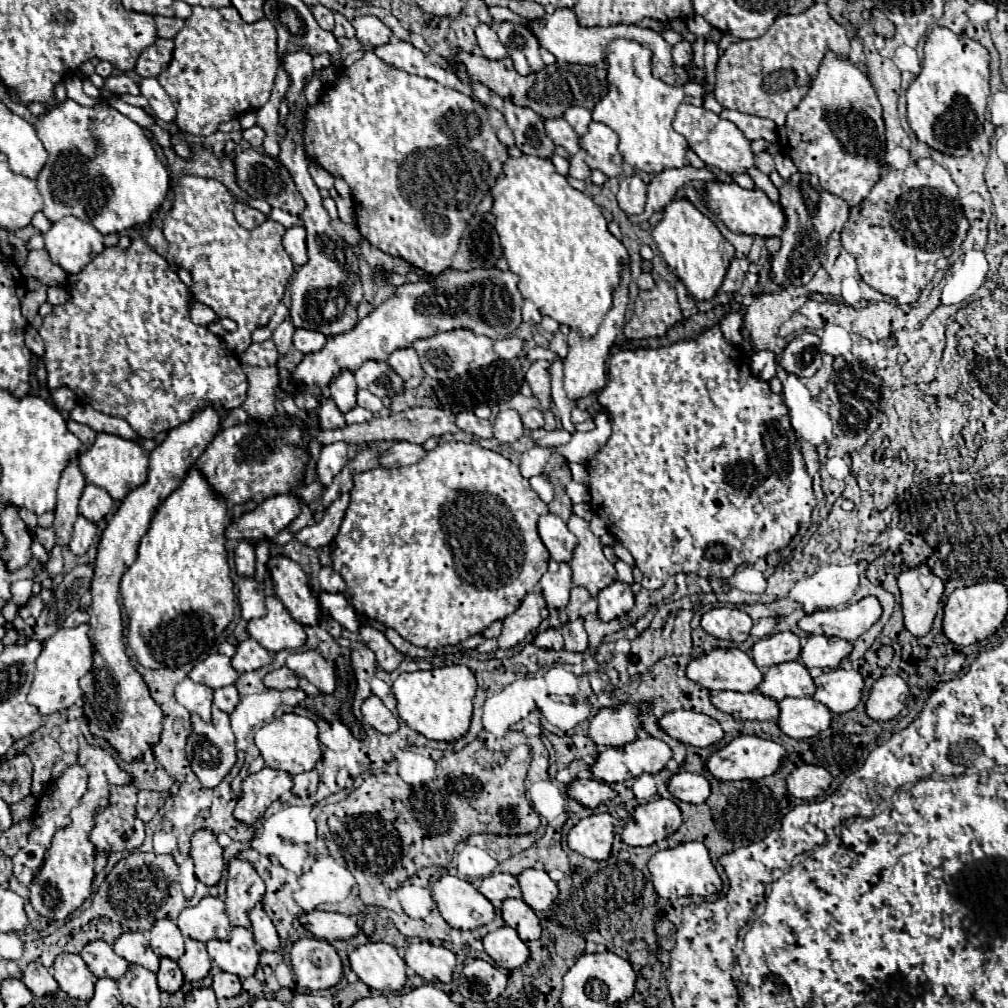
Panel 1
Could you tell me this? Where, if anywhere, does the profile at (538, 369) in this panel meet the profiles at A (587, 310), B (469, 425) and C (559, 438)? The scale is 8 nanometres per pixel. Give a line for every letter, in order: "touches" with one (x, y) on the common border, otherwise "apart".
A: apart
B: apart
C: touches (548, 430)

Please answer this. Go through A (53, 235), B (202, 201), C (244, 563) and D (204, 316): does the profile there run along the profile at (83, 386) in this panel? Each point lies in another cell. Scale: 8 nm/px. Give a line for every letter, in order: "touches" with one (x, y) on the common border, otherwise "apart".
A: touches (88, 263)
B: touches (228, 347)
C: apart
D: touches (190, 317)

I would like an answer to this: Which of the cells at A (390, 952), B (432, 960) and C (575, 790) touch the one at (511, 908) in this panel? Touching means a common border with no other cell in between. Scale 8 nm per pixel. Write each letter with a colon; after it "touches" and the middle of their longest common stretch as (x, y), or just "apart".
A: apart
B: apart
C: apart

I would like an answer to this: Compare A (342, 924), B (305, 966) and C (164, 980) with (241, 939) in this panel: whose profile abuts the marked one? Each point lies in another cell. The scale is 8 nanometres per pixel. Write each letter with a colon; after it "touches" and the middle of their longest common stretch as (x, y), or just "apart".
A: apart
B: apart
C: apart

